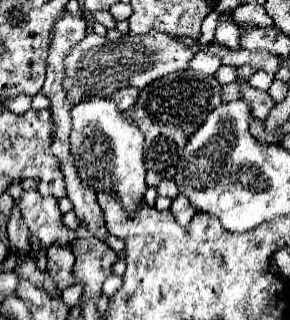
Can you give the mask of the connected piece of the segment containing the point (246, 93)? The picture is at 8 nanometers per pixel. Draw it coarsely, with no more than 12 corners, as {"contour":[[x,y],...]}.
{"contour":[[238,83],[240,99],[252,107],[252,117],[264,121],[274,107],[266,91]]}

